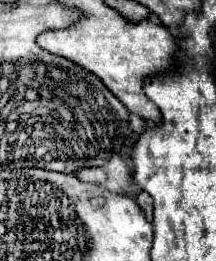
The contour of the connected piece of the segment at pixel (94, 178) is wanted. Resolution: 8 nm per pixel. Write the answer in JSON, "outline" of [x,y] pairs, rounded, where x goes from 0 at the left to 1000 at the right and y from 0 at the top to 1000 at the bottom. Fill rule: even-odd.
{"outline":[[[417,640],[417,648],[361,648],[361,655],[343,655],[343,670],[370,686],[370,693],[398,693],[398,701],[491,701],[491,663],[472,655],[472,648],[435,648],[435,640]]]}

